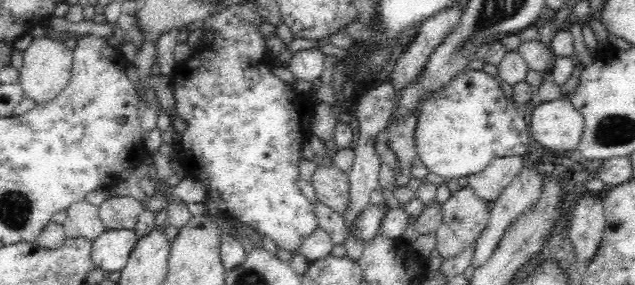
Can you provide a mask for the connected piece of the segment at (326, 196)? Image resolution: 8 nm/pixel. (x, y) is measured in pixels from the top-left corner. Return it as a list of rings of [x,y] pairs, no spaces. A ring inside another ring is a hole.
[[[319,166],[312,175],[310,184],[318,196],[318,201],[336,213],[344,213],[350,207],[350,184],[347,174],[336,166]]]

